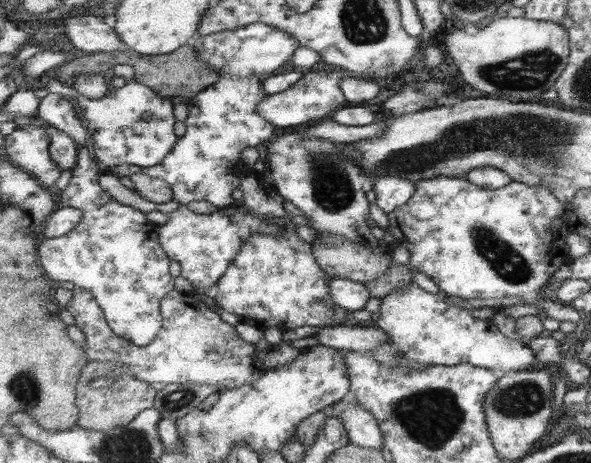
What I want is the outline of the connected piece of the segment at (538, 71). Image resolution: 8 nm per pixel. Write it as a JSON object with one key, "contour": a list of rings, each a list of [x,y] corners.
{"contour":[[[501,17],[489,23],[479,25],[476,34],[467,34],[464,28],[445,33],[445,51],[455,65],[460,76],[472,87],[486,96],[507,98],[513,102],[543,103],[543,94],[551,90],[558,82],[563,70],[570,61],[570,34],[567,27],[556,22],[547,22],[523,17]]]}

